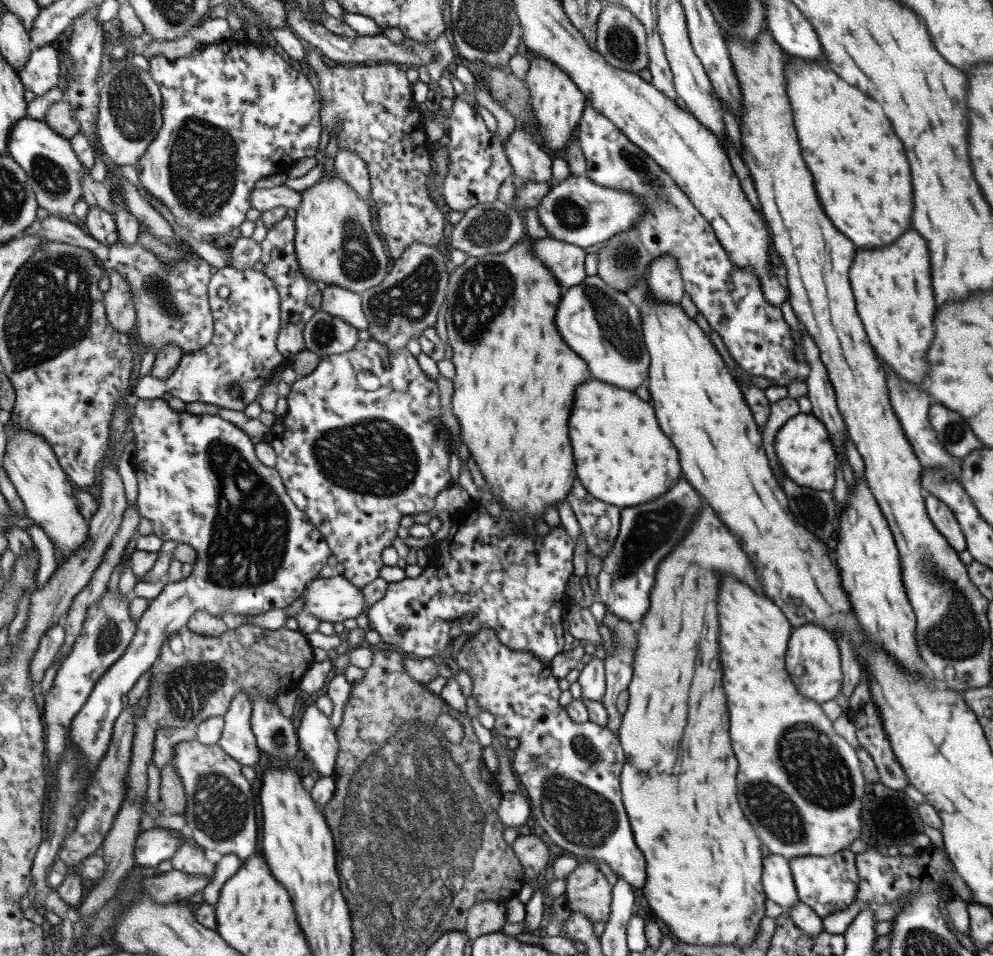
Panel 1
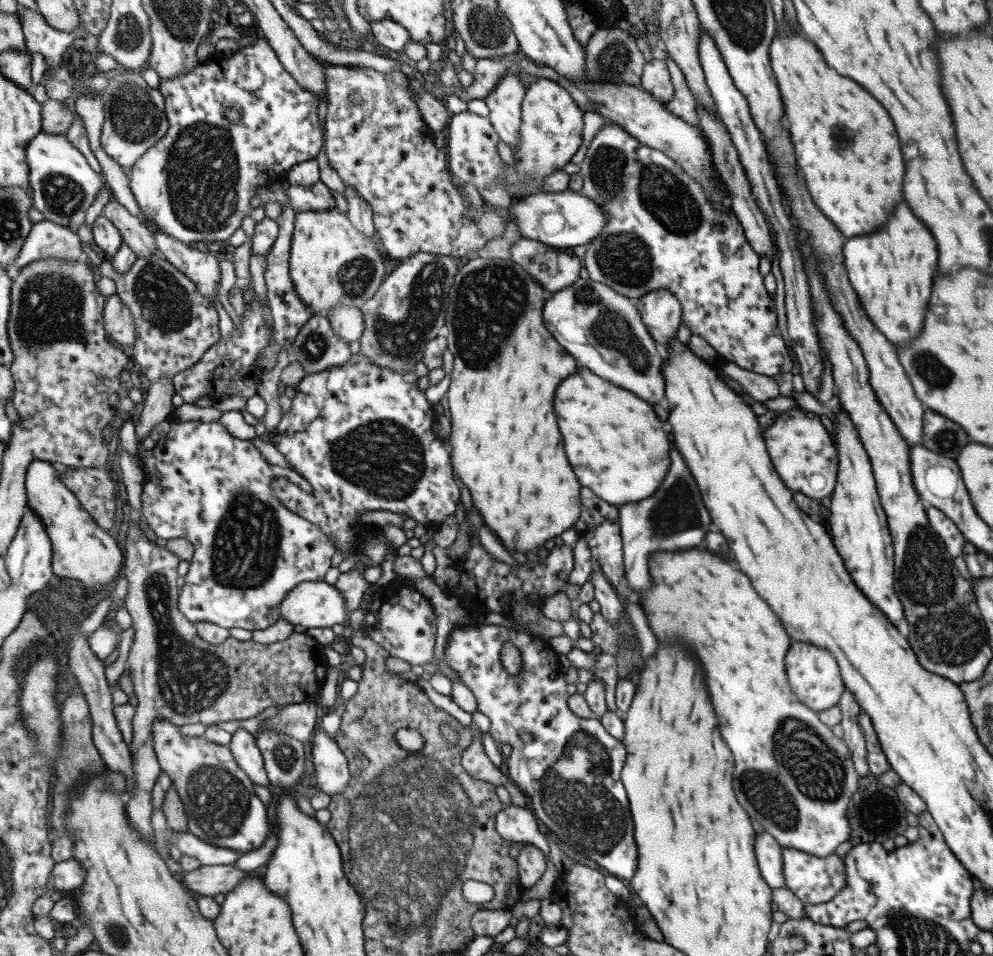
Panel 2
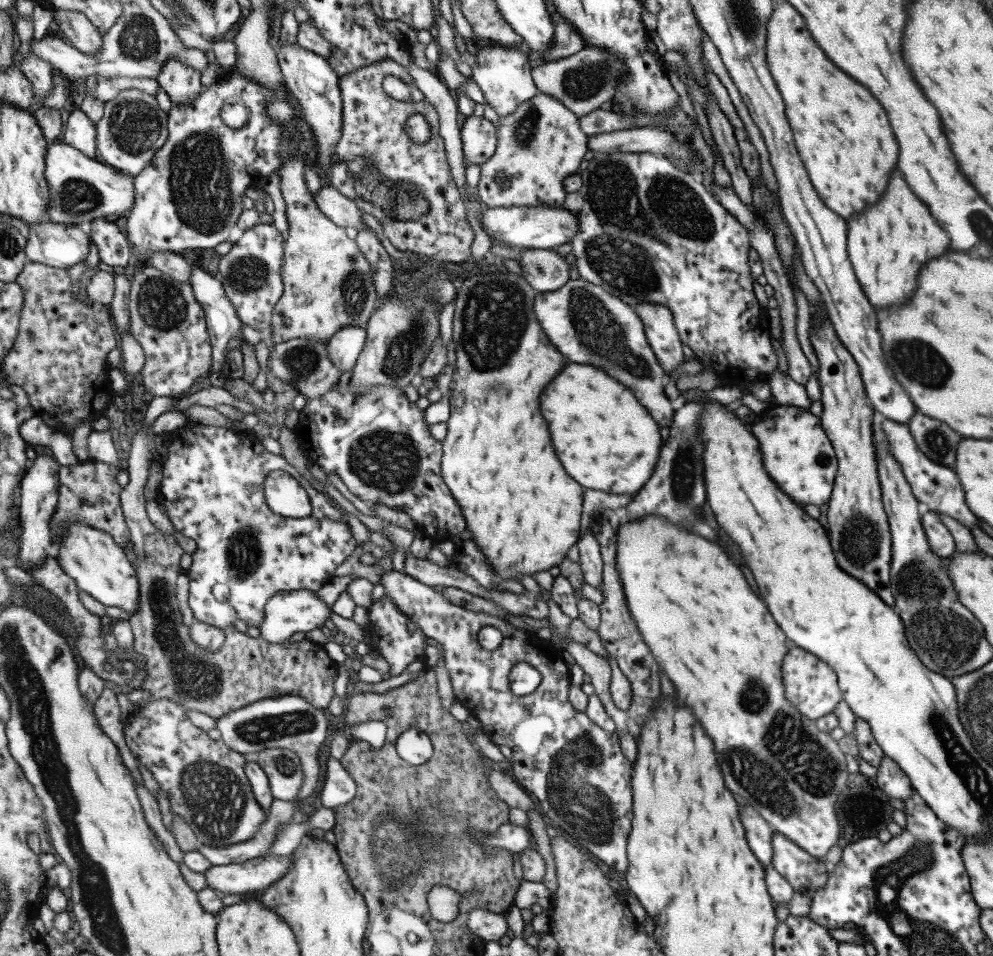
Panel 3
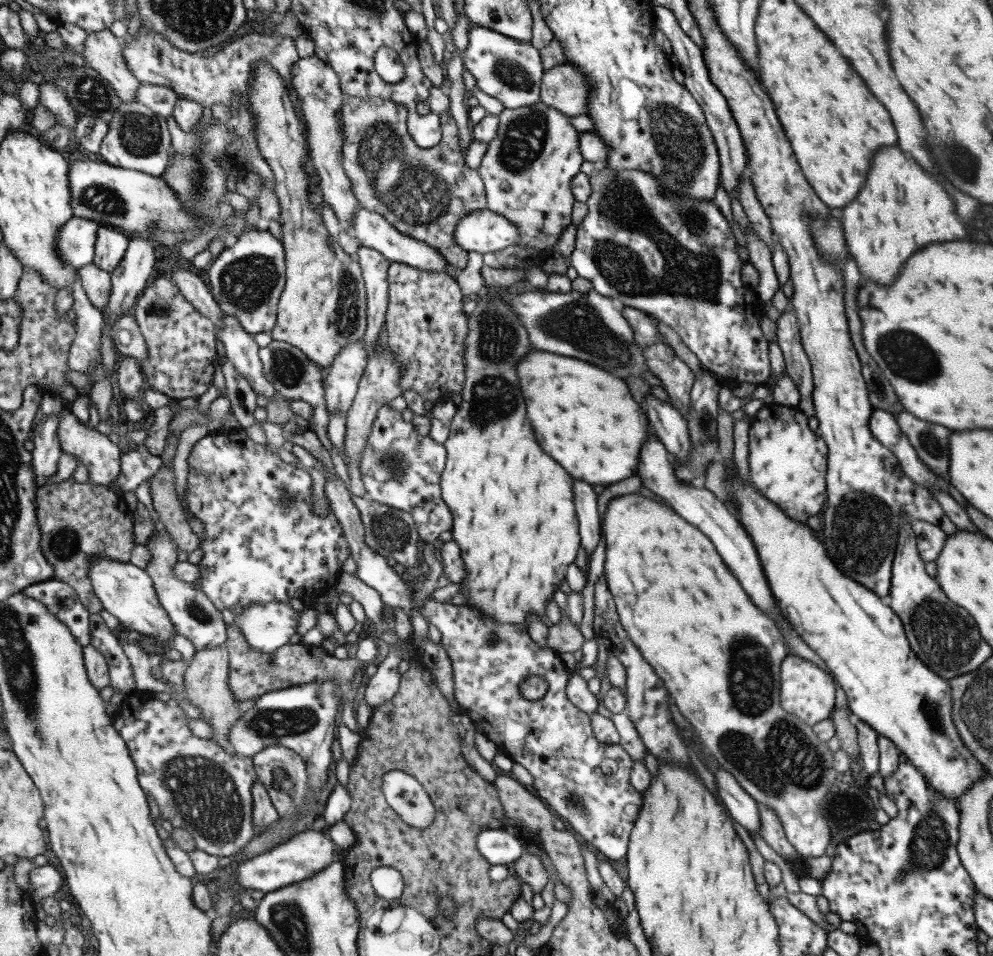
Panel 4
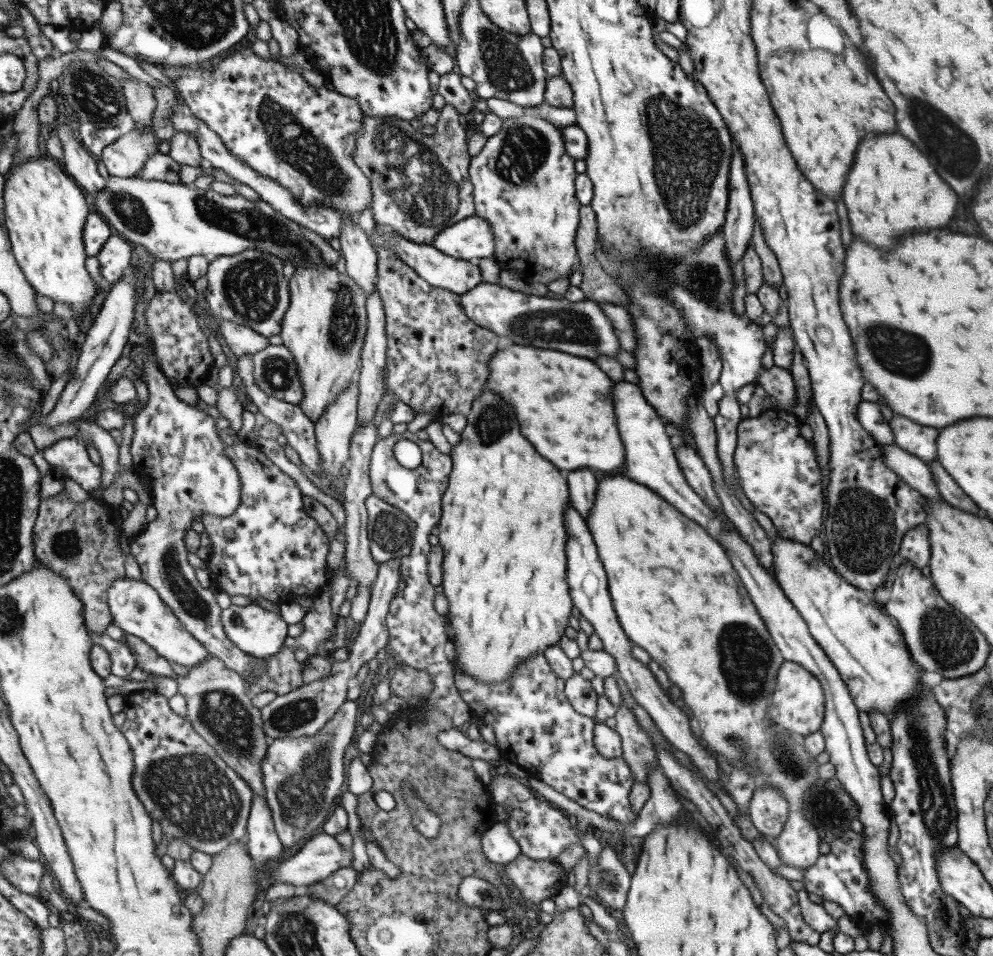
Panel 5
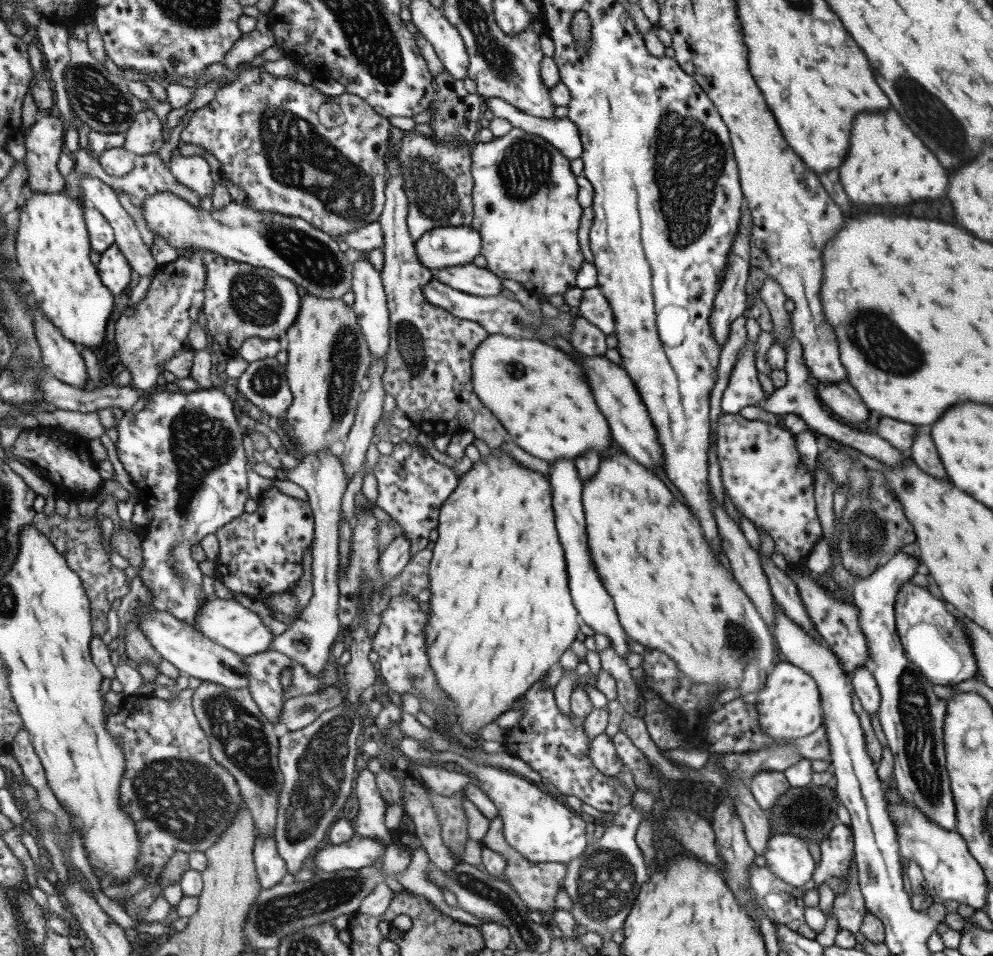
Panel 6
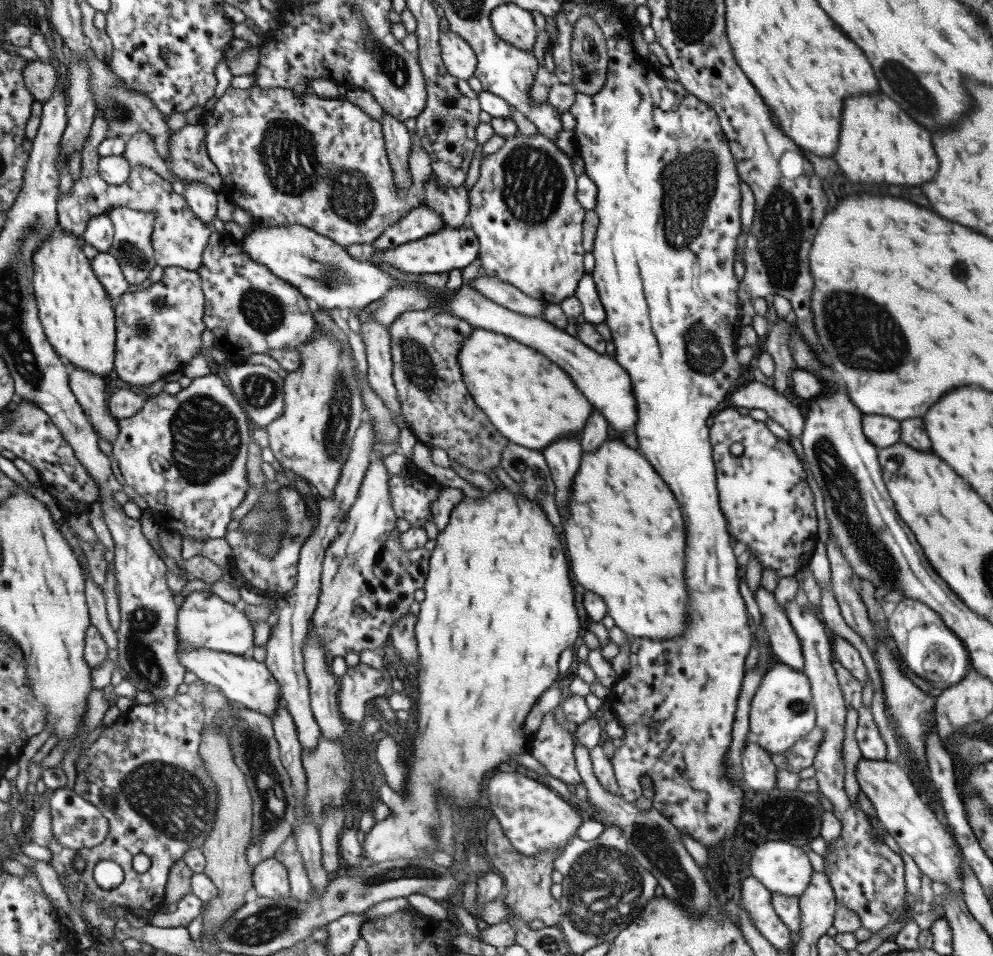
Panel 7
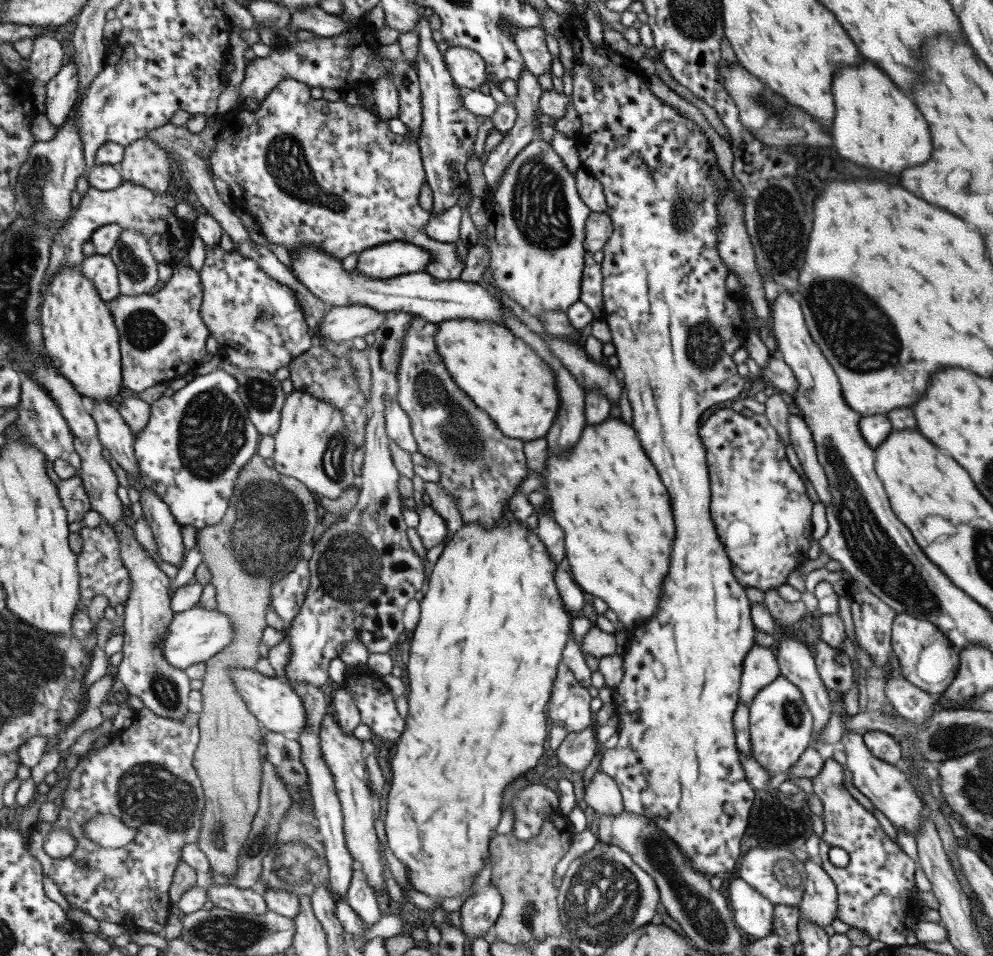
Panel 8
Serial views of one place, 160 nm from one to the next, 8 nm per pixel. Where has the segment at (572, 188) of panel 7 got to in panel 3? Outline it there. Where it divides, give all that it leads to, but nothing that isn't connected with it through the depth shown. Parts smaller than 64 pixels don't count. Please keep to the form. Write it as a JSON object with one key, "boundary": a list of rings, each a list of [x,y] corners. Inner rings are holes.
{"boundary":[[[537,93],[529,100],[521,103],[510,116],[499,117],[499,128],[496,130],[496,147],[493,154],[485,162],[480,164],[480,178],[473,191],[476,195],[476,200],[481,203],[483,207],[495,208],[495,207],[511,207],[511,206],[562,206],[566,192],[563,190],[563,180],[566,176],[569,176],[576,172],[578,168],[581,168],[584,162],[583,154],[587,152],[587,135],[583,134],[583,131],[579,128],[578,117],[573,112],[566,109],[561,102],[551,98],[550,95]]]}

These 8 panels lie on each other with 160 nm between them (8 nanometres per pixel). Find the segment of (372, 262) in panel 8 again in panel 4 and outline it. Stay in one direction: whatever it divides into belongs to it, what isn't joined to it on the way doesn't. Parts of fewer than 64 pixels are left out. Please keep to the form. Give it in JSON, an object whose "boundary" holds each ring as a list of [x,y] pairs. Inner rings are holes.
{"boundary":[[[486,208],[475,209],[456,226],[455,243],[466,252],[495,252],[518,244],[518,227],[505,215]]]}

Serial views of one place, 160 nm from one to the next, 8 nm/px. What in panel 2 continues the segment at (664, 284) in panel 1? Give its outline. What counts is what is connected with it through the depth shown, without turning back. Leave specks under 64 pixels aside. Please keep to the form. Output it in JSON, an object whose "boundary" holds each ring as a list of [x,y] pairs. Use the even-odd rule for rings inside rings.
{"boundary":[[[658,288],[639,297],[636,309],[647,332],[662,352],[674,338],[680,324],[679,301],[666,288]]]}

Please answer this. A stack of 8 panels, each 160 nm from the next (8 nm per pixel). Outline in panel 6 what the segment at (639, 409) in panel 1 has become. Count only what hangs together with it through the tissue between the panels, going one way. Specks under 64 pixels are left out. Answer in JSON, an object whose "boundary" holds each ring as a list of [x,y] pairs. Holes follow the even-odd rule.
{"boundary":[[[489,334],[486,340],[477,346],[471,358],[471,371],[474,392],[479,402],[485,404],[487,410],[502,424],[507,439],[513,440],[525,453],[551,466],[553,462],[557,462],[557,458],[575,458],[577,454],[589,448],[601,454],[609,448],[611,436],[607,422],[593,402],[582,368],[570,355],[553,344],[537,339],[527,340],[511,338],[504,334]]]}

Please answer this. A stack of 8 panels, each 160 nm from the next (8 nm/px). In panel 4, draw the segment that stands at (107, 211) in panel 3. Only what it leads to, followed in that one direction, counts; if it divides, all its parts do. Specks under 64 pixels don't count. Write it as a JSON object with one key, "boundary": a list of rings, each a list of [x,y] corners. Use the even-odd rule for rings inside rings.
{"boundary":[[[70,153],[66,156],[69,156],[72,166],[70,186],[75,217],[85,217],[104,226],[113,226],[128,235],[146,232],[152,226],[158,226],[154,234],[163,249],[168,248],[169,252],[178,251],[181,244],[199,236],[196,218],[184,211],[178,194],[163,177],[113,166],[99,157]]]}

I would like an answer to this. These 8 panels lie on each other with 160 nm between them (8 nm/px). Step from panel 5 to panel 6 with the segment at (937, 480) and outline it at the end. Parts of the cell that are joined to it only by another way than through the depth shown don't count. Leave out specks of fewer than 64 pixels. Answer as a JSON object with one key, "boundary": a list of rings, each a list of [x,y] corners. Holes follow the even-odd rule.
{"boundary":[[[917,427],[913,446],[911,446],[908,452],[910,459],[923,472],[929,474],[929,476],[934,476],[938,479],[948,479],[939,458],[937,458],[937,452],[933,448],[933,442],[929,438],[929,432],[925,428]]]}

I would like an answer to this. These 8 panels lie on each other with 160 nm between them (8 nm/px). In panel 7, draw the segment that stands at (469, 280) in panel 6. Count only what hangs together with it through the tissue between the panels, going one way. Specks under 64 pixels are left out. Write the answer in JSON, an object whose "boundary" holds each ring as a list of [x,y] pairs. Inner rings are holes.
{"boundary":[[[482,273],[467,285],[483,293],[495,304],[499,303],[501,306],[517,312],[517,314],[541,317],[544,308],[546,308],[545,303],[539,299],[531,298],[514,286]]]}

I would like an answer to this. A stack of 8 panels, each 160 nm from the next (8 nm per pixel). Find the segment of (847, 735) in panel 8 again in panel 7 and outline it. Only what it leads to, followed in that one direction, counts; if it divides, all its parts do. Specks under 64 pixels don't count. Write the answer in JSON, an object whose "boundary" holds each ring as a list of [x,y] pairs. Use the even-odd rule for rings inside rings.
{"boundary":[[[861,757],[854,766],[860,792],[871,802],[882,828],[895,840],[900,850],[911,856],[923,876],[958,891],[961,884],[961,860],[953,834],[947,832],[936,819],[932,809],[923,802],[906,770],[896,763],[869,760]]]}

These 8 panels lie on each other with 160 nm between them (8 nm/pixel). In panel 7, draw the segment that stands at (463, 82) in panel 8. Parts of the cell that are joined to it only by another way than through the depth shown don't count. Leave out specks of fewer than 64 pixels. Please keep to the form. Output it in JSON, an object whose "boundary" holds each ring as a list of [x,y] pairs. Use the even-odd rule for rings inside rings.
{"boundary":[[[441,32],[441,52],[448,71],[459,80],[471,78],[476,67],[476,58],[471,48],[455,32]]]}

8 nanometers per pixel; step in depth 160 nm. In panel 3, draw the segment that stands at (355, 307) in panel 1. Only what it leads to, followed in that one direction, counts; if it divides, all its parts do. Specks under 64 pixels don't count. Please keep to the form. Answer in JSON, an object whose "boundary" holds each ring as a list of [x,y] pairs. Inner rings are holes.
{"boundary":[[[348,326],[340,330],[328,343],[329,358],[342,372],[352,370],[353,373],[366,348],[367,339],[367,328]]]}

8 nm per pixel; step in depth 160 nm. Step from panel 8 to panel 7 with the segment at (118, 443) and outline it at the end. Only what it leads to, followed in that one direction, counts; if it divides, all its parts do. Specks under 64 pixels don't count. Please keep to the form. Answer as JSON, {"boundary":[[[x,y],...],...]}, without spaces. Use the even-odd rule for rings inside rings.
{"boundary":[[[72,363],[69,364],[69,370],[71,390],[82,404],[94,430],[101,435],[102,440],[114,443],[119,437],[119,421],[112,416],[110,406],[107,406],[107,392],[111,384],[106,378],[83,370]]]}

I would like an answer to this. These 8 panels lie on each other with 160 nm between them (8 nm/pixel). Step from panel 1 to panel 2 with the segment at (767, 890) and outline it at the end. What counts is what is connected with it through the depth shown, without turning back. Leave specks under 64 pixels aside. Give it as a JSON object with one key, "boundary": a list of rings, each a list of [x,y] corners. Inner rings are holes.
{"boundary":[[[764,830],[754,836],[754,855],[763,881],[770,890],[785,888],[779,843]]]}

